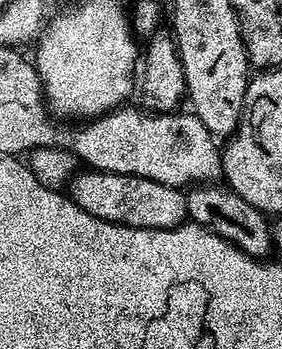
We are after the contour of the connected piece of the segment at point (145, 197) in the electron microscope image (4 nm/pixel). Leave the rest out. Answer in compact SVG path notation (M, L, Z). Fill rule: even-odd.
M79 171L70 182L69 196L77 203L77 207L89 211L89 215L129 227L170 229L173 223L184 220L187 211L187 194L183 189L174 189L165 183L153 183L153 179L137 175Z

